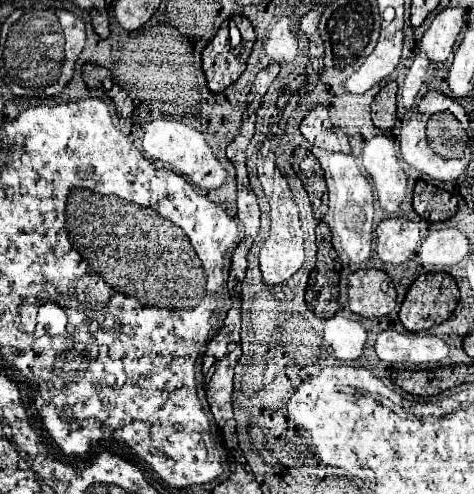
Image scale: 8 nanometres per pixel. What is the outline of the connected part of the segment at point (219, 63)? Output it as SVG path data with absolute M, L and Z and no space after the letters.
M234 17L234 23L242 35L242 43L234 51L230 49L228 37L230 21L222 23L216 37L202 51L202 69L206 75L206 85L212 93L222 93L242 75L242 71L246 69L248 53L256 41L250 23L244 17Z

